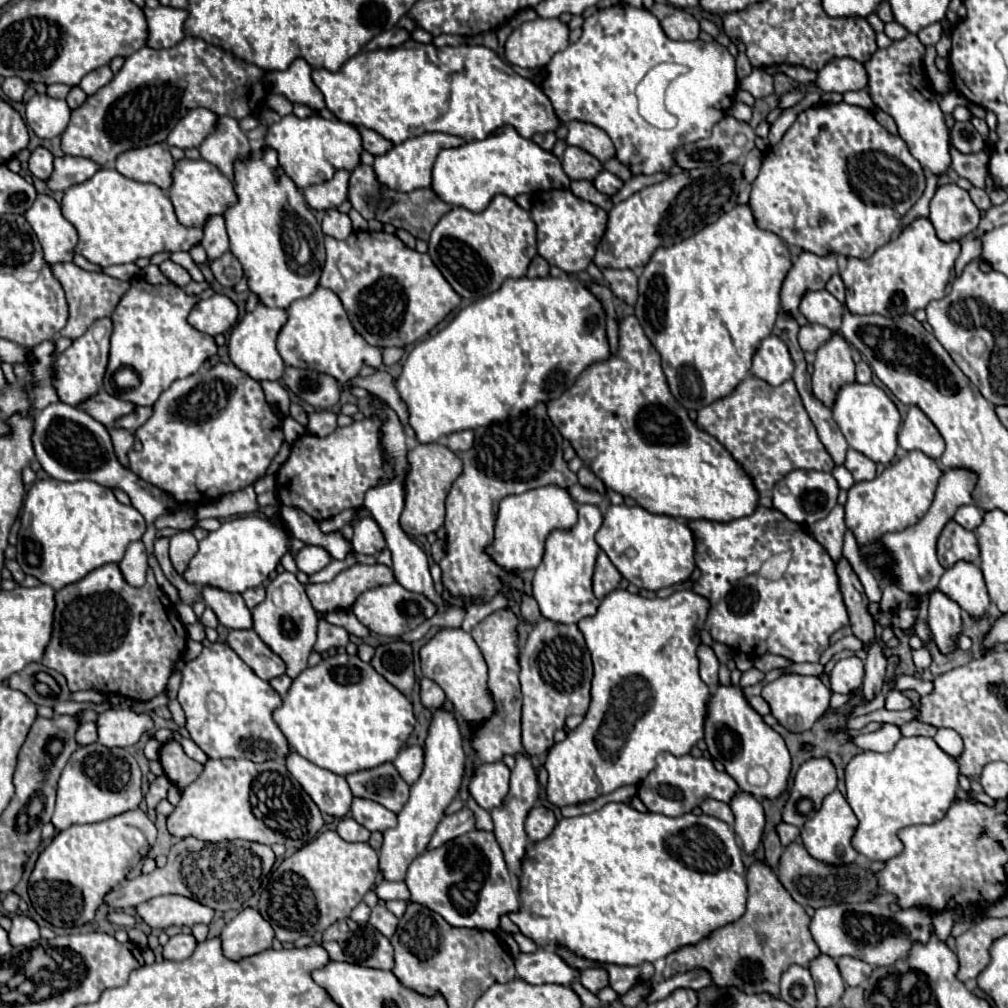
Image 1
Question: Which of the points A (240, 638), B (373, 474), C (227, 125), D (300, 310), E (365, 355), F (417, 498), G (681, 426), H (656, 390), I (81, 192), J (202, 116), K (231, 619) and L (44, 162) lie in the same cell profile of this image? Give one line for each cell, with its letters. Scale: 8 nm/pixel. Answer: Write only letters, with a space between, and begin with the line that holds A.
A
B
C
D E
F
G H
I
J
K
L

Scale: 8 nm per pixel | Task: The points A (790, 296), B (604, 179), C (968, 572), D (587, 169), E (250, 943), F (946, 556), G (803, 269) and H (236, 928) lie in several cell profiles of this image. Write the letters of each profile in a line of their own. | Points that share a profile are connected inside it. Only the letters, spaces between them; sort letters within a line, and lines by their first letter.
A G
B
C
D
E H
F

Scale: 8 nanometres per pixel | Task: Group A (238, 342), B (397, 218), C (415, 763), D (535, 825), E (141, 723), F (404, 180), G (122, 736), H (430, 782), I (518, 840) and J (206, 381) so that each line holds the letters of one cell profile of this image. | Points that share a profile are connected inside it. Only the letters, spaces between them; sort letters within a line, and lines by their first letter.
A
B
C
D
E G
F
H
I
J

